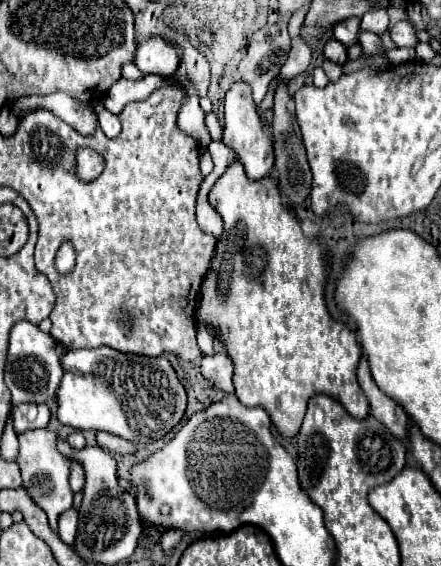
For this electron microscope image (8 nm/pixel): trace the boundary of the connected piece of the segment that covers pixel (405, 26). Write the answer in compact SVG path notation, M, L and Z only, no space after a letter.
M402 20L402 22L394 24L394 26L390 28L390 38L392 38L392 42L394 42L398 48L400 48L400 46L412 48L412 46L418 42L418 38L416 38L416 34L414 34L414 26L412 26L410 20Z

